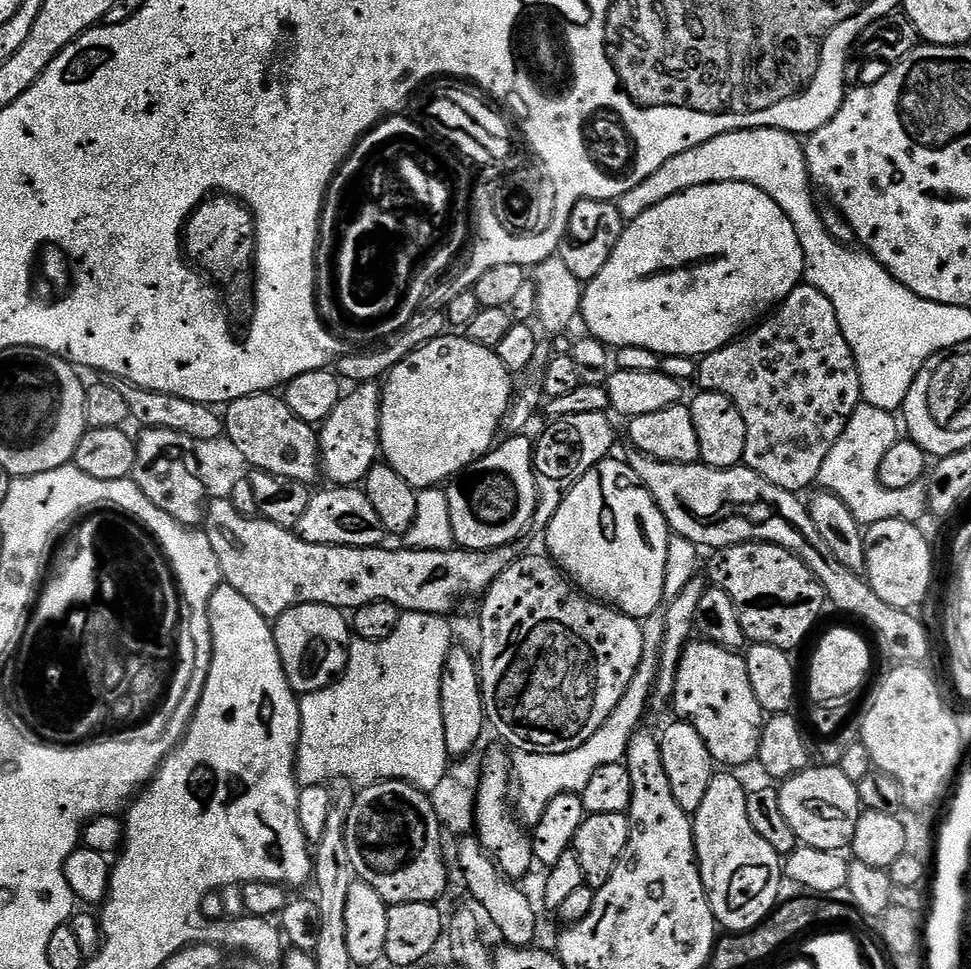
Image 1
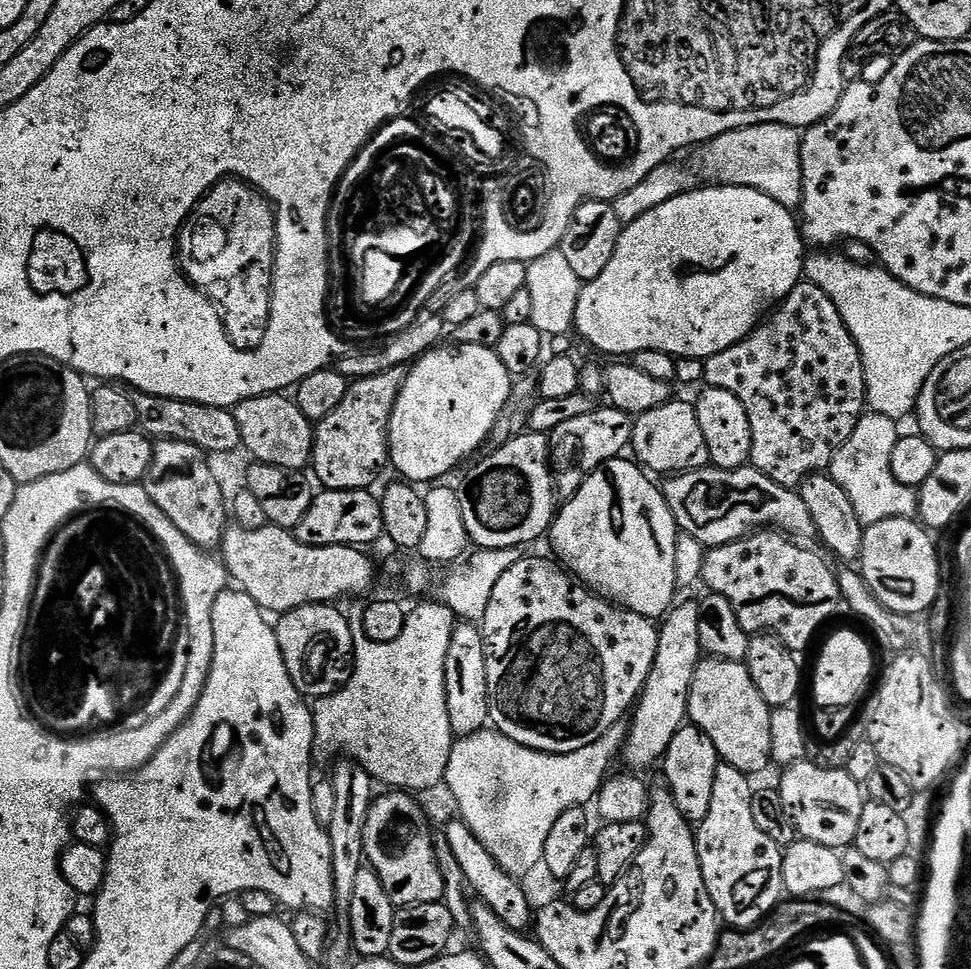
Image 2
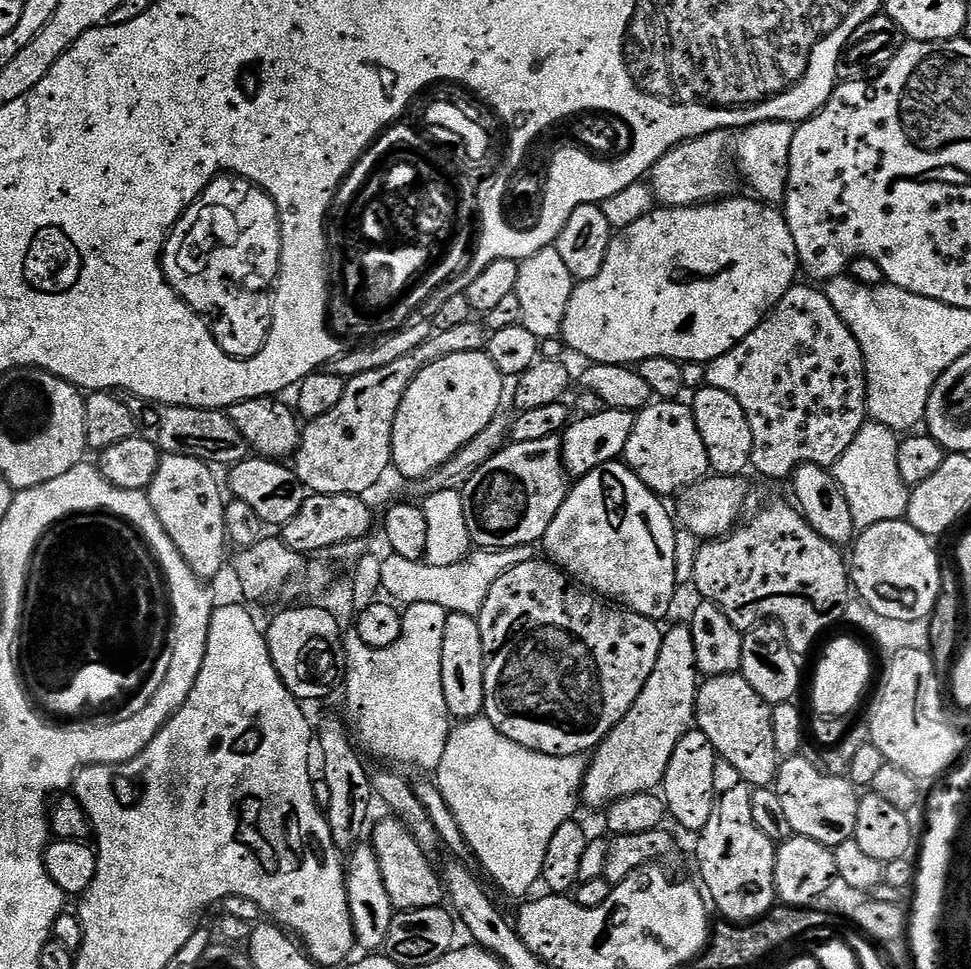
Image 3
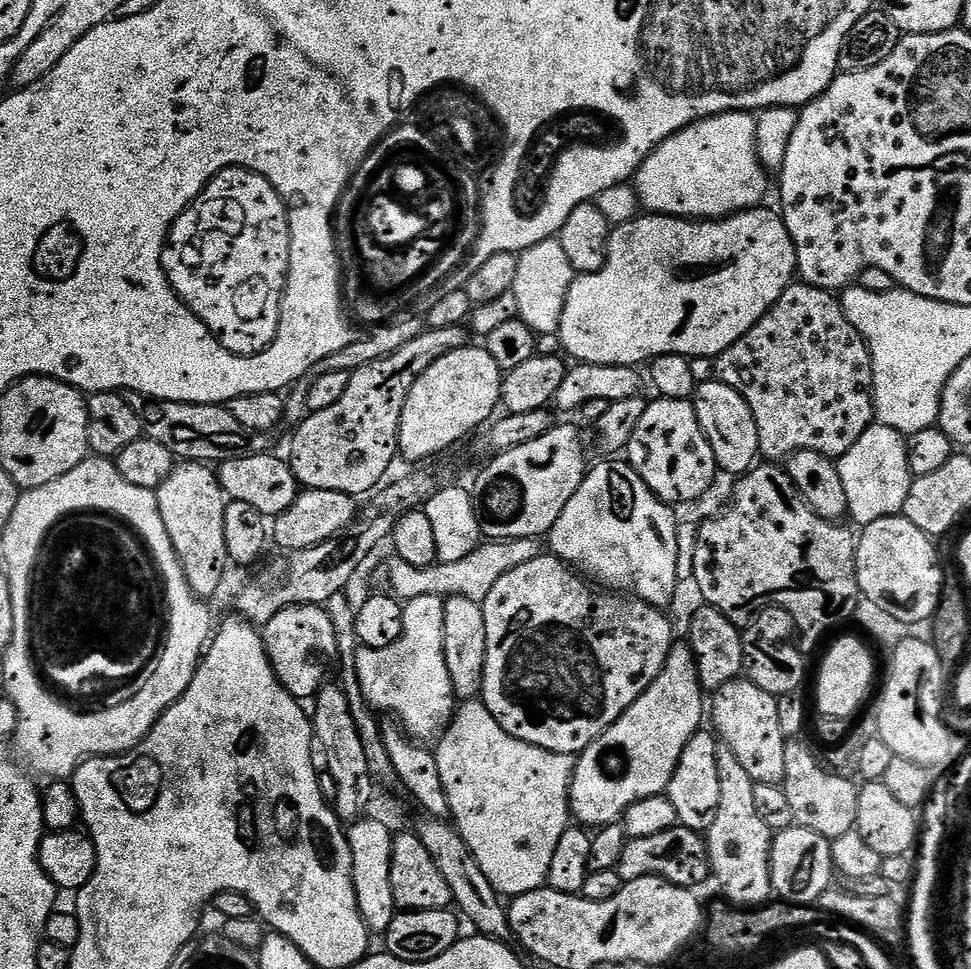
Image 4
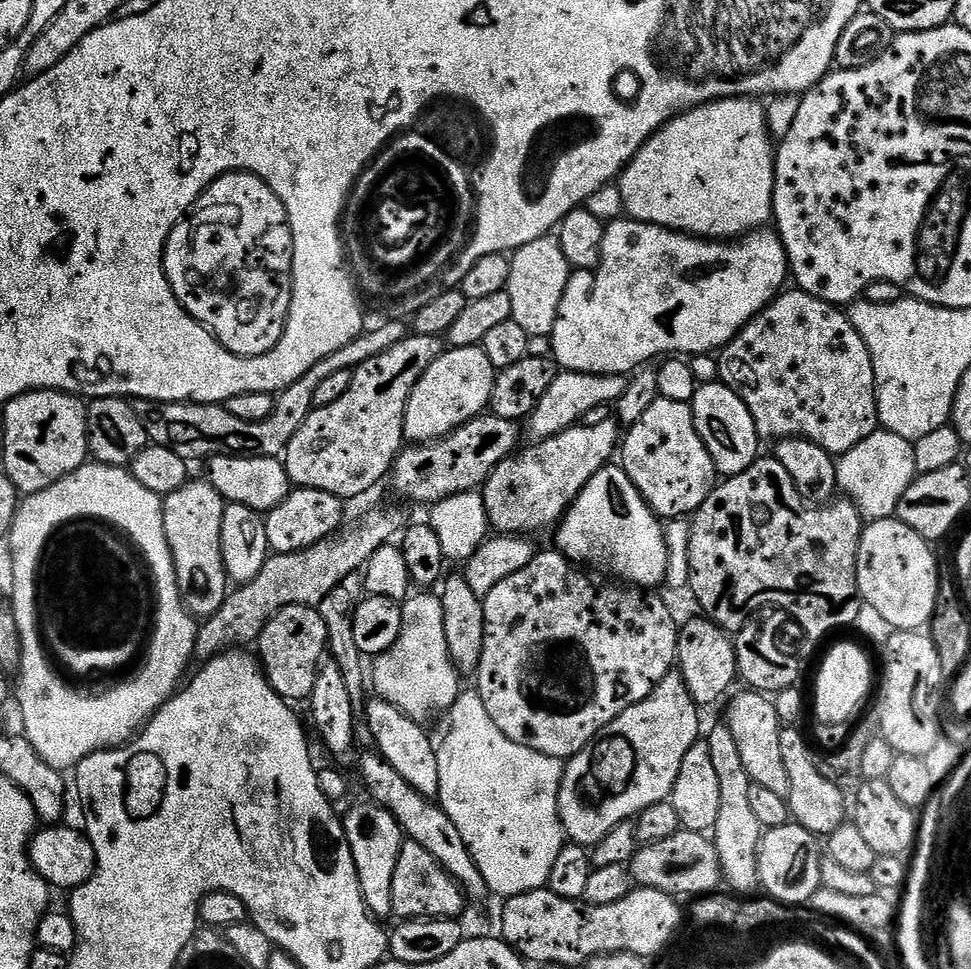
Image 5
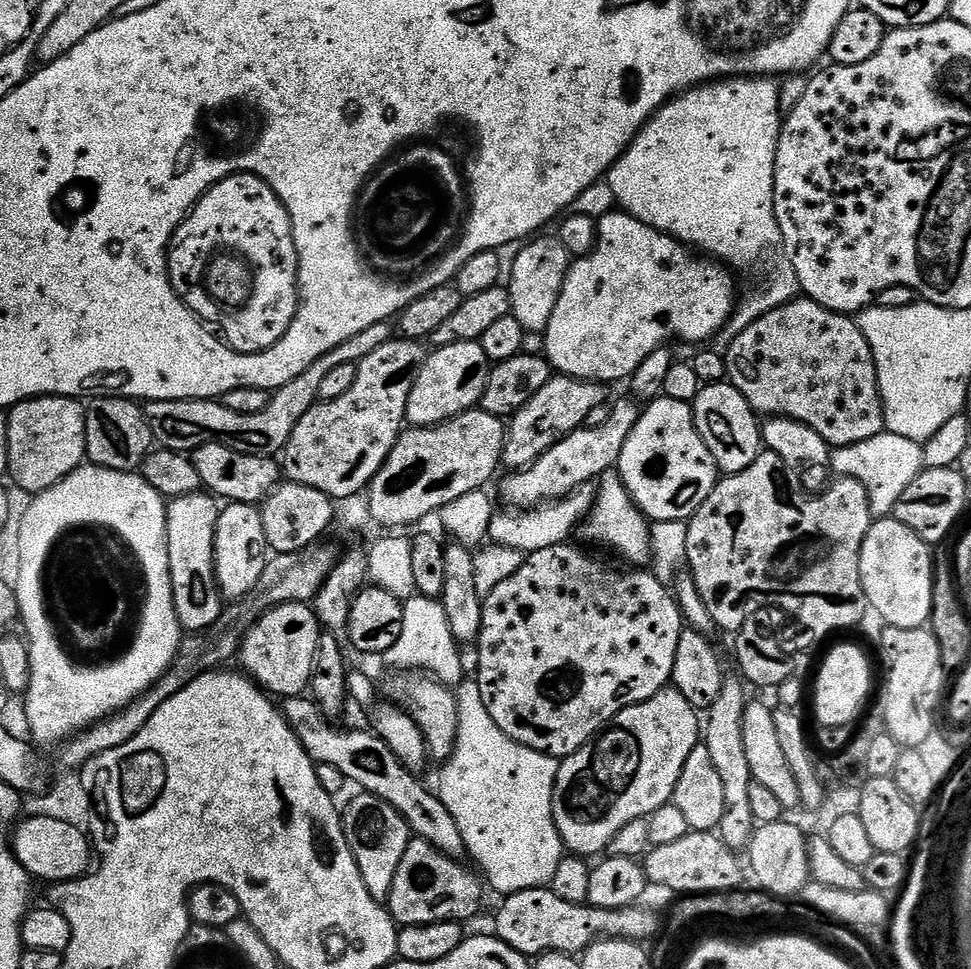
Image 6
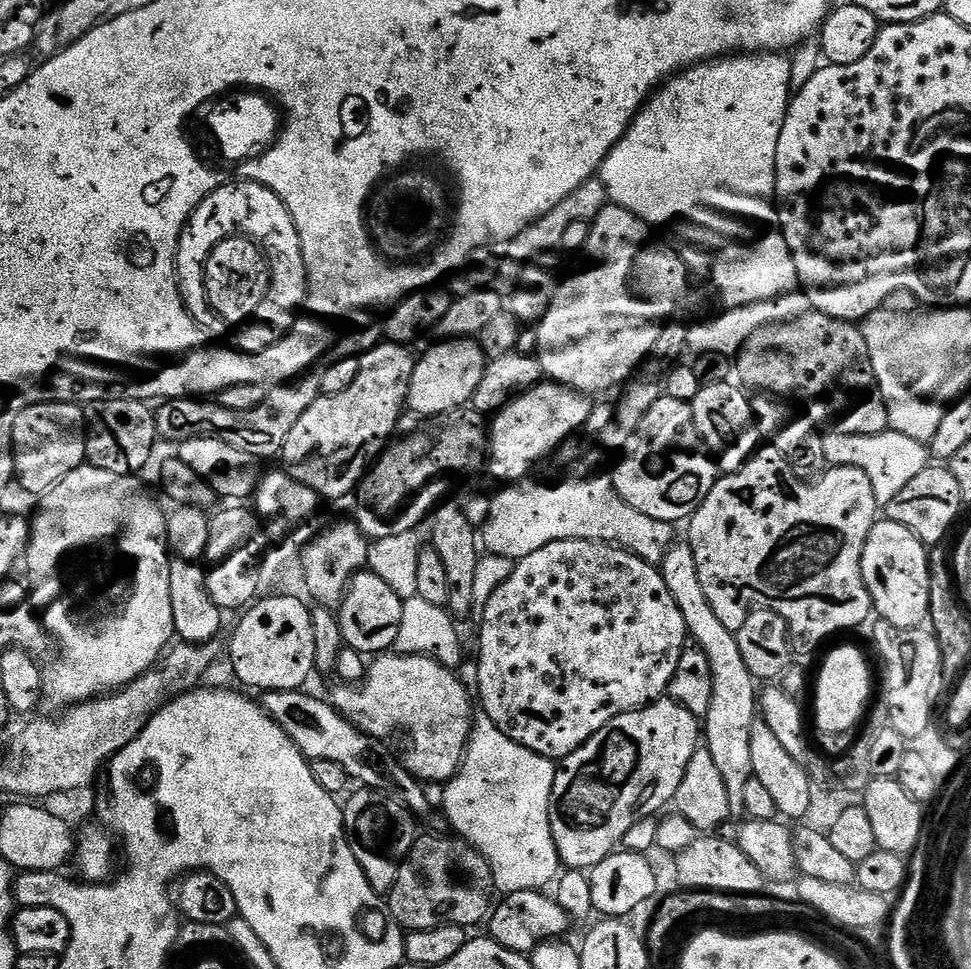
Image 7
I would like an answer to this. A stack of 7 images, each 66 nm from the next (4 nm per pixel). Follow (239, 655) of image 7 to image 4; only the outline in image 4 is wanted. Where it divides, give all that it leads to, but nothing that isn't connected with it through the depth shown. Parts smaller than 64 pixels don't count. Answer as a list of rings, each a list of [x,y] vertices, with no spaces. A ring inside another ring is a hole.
[[[299,604],[293,608],[287,608],[274,614],[274,618],[270,618],[270,622],[263,625],[262,635],[268,661],[271,662],[274,674],[279,678],[281,686],[299,701],[311,701],[316,693],[324,687],[326,683],[324,675],[327,674],[328,667],[334,664],[338,656],[334,626],[330,622],[327,611],[315,604]]]

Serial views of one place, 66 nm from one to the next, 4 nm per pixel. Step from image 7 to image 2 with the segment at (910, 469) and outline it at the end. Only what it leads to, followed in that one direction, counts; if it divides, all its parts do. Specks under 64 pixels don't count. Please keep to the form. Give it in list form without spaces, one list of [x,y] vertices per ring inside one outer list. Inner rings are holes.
[[[869,411],[860,417],[858,426],[854,426],[854,434],[846,438],[846,442],[832,459],[830,474],[846,495],[858,513],[858,518],[865,525],[877,524],[890,518],[911,520],[919,513],[920,501],[915,489],[905,492],[906,486],[898,482],[892,473],[892,459],[898,439],[897,421],[886,418],[882,414]]]

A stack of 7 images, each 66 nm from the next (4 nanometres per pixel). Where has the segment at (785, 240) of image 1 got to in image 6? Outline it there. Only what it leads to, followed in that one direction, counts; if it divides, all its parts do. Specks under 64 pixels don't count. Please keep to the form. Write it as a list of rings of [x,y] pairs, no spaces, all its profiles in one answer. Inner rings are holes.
[[[623,210],[607,212],[603,218],[596,221],[596,245],[592,247],[592,251],[586,256],[579,257],[568,269],[557,305],[554,306],[553,314],[549,318],[549,324],[544,332],[544,351],[548,363],[561,376],[573,376],[576,380],[609,382],[608,380],[620,380],[623,376],[631,377],[643,360],[650,358],[650,354],[654,354],[654,350],[672,342],[668,340],[685,340],[688,344],[696,344],[699,340],[708,340],[712,335],[720,334],[734,311],[732,299],[736,296],[736,288],[732,285],[731,274],[733,275],[733,273],[727,267],[717,263],[715,259],[705,258],[700,254],[692,254],[696,256],[688,257],[688,253],[690,253],[689,249],[680,241],[658,229],[651,228],[650,225],[643,224],[638,218],[628,215],[627,212]]]

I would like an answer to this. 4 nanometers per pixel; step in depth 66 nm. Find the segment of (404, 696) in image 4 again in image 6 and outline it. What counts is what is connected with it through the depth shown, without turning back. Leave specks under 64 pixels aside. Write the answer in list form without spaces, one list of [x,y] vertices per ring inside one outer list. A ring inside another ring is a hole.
[[[417,594],[403,601],[403,605],[402,634],[398,634],[398,642],[394,642],[394,646],[382,654],[382,660],[396,668],[392,670],[423,670],[434,674],[441,684],[459,684],[466,676],[464,660],[460,657],[462,648],[454,634],[450,634],[450,622],[446,622],[446,610],[440,601]]]

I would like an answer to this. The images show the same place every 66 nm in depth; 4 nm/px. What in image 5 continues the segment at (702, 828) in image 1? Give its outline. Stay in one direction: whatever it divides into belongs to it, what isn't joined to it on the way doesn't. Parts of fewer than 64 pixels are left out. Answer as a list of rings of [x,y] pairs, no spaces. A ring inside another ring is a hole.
[[[727,723],[720,725],[706,736],[710,746],[710,758],[714,761],[714,771],[718,773],[718,822],[714,829],[714,843],[718,850],[720,869],[724,875],[723,883],[733,893],[752,894],[760,888],[760,875],[758,874],[758,846],[762,829],[758,818],[752,813],[750,807],[750,786],[752,779],[746,774],[746,766],[742,766],[742,753],[738,751],[738,742],[734,742],[734,734],[728,729]]]

